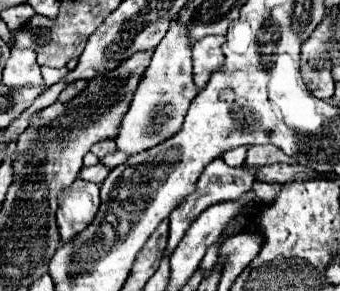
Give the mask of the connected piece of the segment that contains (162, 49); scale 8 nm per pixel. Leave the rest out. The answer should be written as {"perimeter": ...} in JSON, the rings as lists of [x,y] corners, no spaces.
{"perimeter":[[[173,20],[169,32],[161,40],[161,44],[155,48],[151,66],[147,68],[147,72],[135,92],[133,106],[125,114],[121,132],[115,140],[119,150],[133,156],[133,154],[139,154],[143,150],[157,146],[165,138],[177,134],[181,130],[185,112],[197,94],[199,94],[199,90],[193,82],[189,38],[185,36],[185,28],[181,28],[181,24],[177,24],[177,20]]]}

